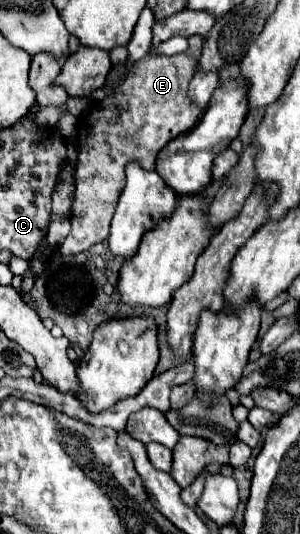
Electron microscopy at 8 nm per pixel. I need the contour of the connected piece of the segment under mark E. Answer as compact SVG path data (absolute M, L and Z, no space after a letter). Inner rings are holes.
M189 36L189 48L183 54L177 56L163 56L147 52L141 60L133 62L131 68L123 64L117 64L111 68L107 76L107 86L113 86L115 92L107 96L103 102L99 102L87 116L85 122L79 126L79 156L77 156L77 168L75 168L75 198L73 198L73 210L71 210L71 234L65 238L65 242L59 246L61 254L79 254L89 250L93 244L99 244L109 234L109 224L117 208L119 194L125 186L125 166L131 162L141 164L145 170L155 170L155 158L157 154L181 132L193 128L201 116L201 110L193 106L187 98L187 86L193 78L195 64L201 54L201 36Z

